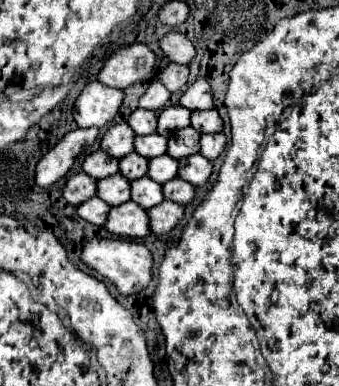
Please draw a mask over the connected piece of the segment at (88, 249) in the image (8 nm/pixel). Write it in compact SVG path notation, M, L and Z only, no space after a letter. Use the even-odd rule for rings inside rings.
M95 237L83 245L81 257L99 275L107 277L123 295L135 295L143 291L153 279L153 271L151 271L153 253L143 243L137 243L131 239L97 239Z

